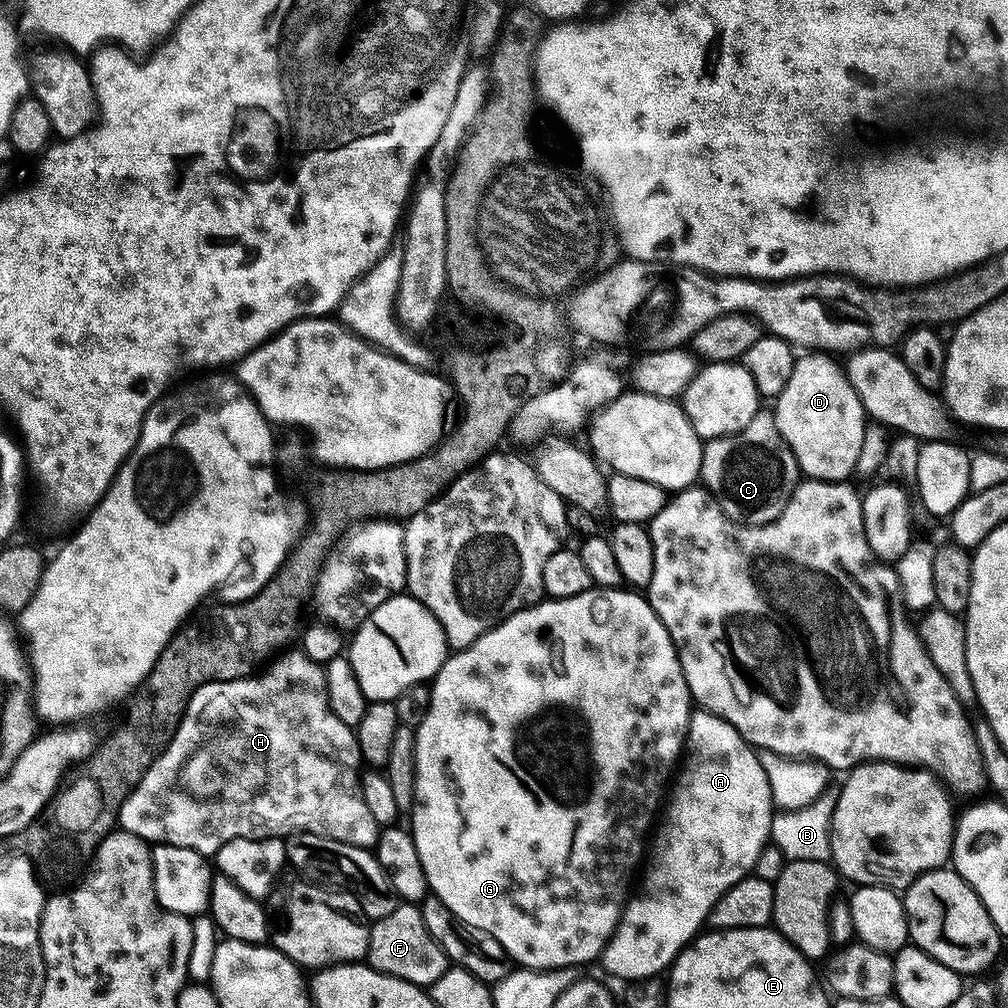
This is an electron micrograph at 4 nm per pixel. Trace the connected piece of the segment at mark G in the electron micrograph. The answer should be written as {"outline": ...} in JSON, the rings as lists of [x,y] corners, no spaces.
{"outline":[[[593,586],[570,598],[545,598],[507,616],[468,648],[453,651],[437,670],[430,687],[430,710],[426,710],[426,718],[422,718],[415,729],[416,805],[412,808],[410,831],[422,870],[426,870],[431,895],[439,898],[462,922],[490,934],[490,938],[502,946],[509,961],[516,963],[517,960],[521,969],[576,968],[591,960],[599,961],[624,917],[633,891],[632,879],[640,863],[641,868],[645,863],[650,833],[665,803],[670,781],[681,763],[694,711],[694,701],[682,674],[680,653],[666,626],[662,626],[658,614],[654,614],[639,591],[624,586]]]}

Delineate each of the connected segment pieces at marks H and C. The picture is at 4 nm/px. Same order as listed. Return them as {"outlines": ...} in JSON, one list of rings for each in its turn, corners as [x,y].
{"outlines":[[[[288,650],[277,655],[259,674],[245,676],[242,680],[212,680],[209,684],[202,685],[193,694],[171,742],[161,752],[160,757],[148,767],[146,774],[136,783],[135,790],[124,799],[118,817],[119,827],[123,831],[134,834],[139,840],[151,842],[153,845],[173,844],[182,846],[186,850],[195,850],[205,858],[215,857],[216,851],[234,838],[250,838],[251,840],[287,838],[293,835],[294,830],[322,834],[326,838],[334,838],[350,846],[375,849],[376,842],[380,839],[382,826],[374,818],[374,814],[370,814],[360,793],[361,773],[356,772],[356,767],[362,764],[362,755],[356,741],[356,733],[350,725],[342,722],[342,718],[338,718],[338,714],[330,710],[324,668],[305,656],[303,651],[292,651]]],[[[761,410],[742,431],[704,444],[700,480],[732,520],[765,524],[782,514],[802,479],[794,454],[776,425],[771,411]]]]}

